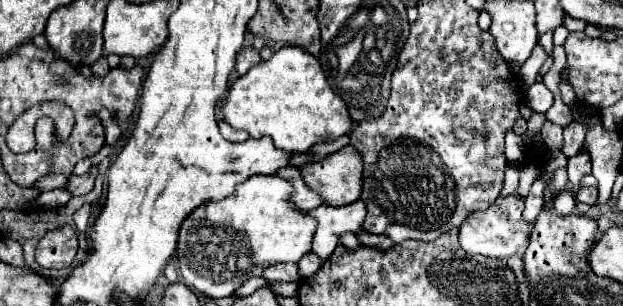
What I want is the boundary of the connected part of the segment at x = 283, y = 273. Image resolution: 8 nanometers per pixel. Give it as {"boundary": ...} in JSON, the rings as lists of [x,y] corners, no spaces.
{"boundary":[[[276,263],[264,271],[266,279],[280,281],[298,281],[298,265],[296,263]]]}

